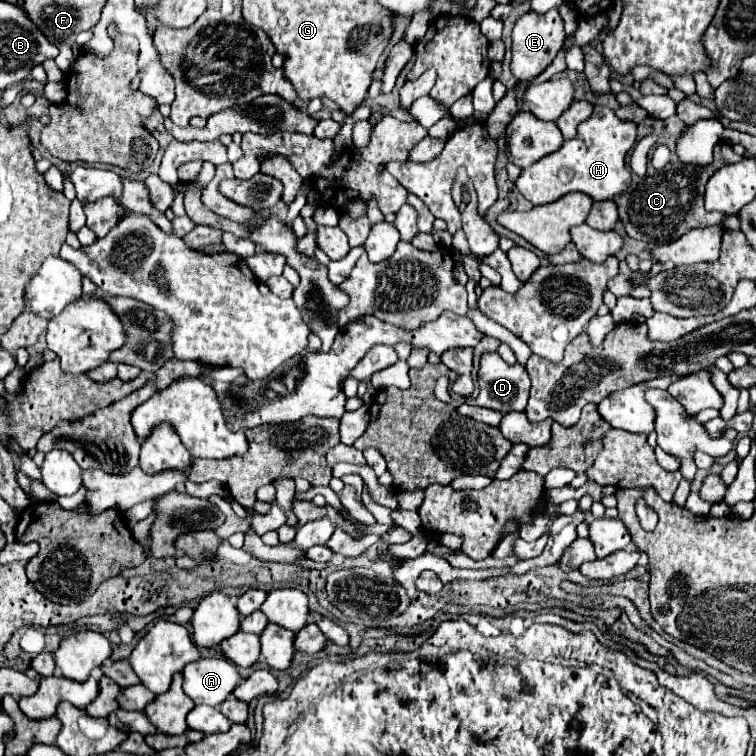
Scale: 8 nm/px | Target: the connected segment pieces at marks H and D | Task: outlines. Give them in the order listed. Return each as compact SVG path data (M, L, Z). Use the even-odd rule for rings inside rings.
M594 106L588 120L578 124L576 138L566 140L556 152L544 156L540 164L522 170L516 180L518 190L532 204L550 204L568 192L588 194L592 200L612 200L630 186L632 172L626 168L626 154L636 144L636 124L622 122L608 106Z
M488 352L482 356L480 362L480 372L478 372L478 396L476 398L460 398L460 400L452 400L450 404L458 406L462 402L472 404L472 406L482 406L482 408L490 408L490 410L498 410L502 414L508 412L522 412L526 408L528 402L528 390L530 390L530 378L526 368L516 362L516 364L506 364L498 352Z

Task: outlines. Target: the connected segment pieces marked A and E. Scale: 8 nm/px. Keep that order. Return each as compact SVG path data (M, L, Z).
M200 658L198 662L186 664L182 674L184 692L196 704L208 706L222 704L242 680L236 666L224 658Z
M530 10L524 14L512 32L512 74L516 80L532 80L546 70L546 66L554 60L558 50L564 46L566 34L562 26L562 18L558 10L550 10L546 14L538 14Z

